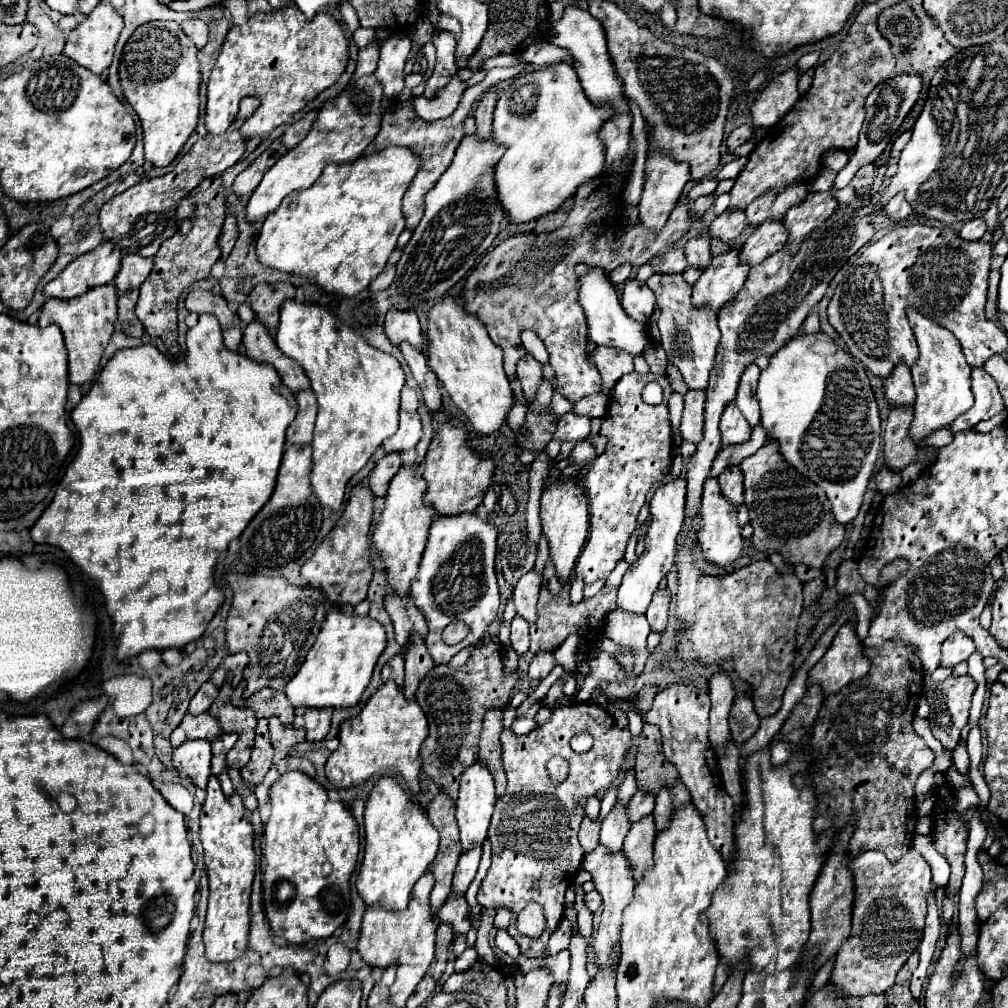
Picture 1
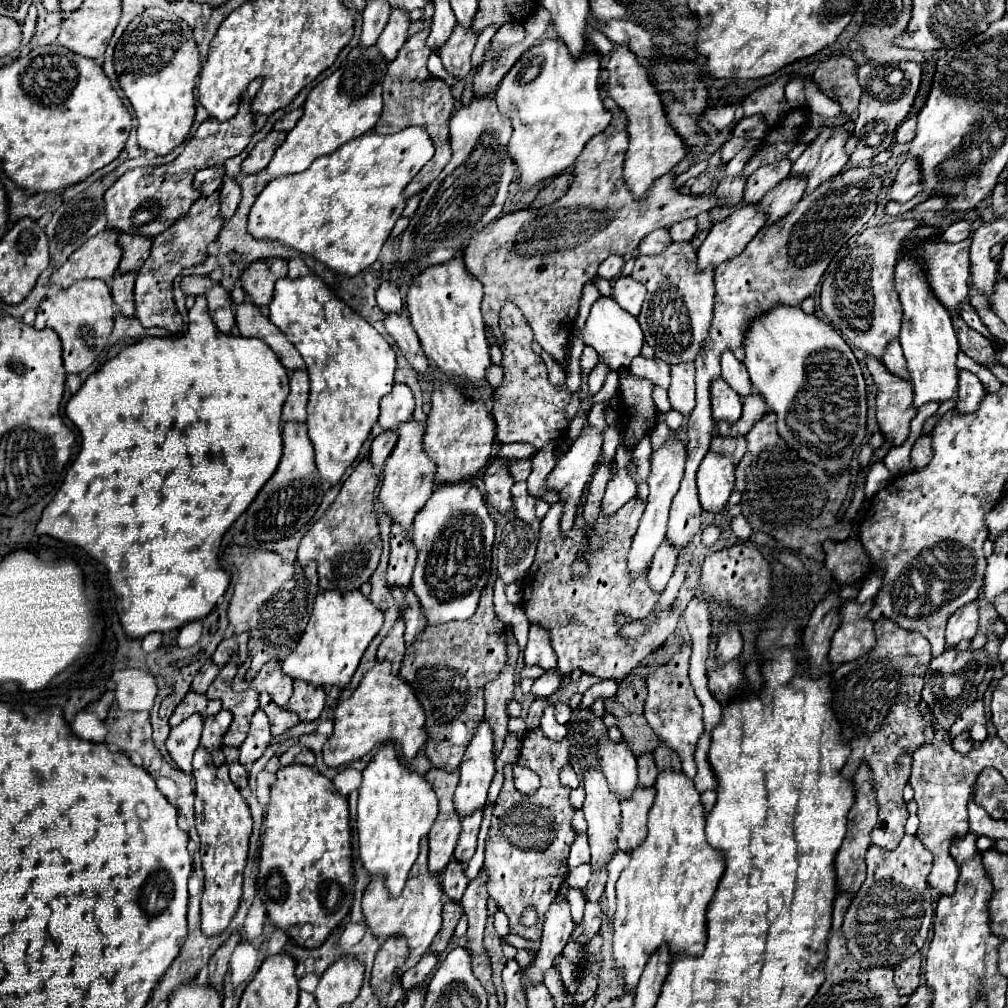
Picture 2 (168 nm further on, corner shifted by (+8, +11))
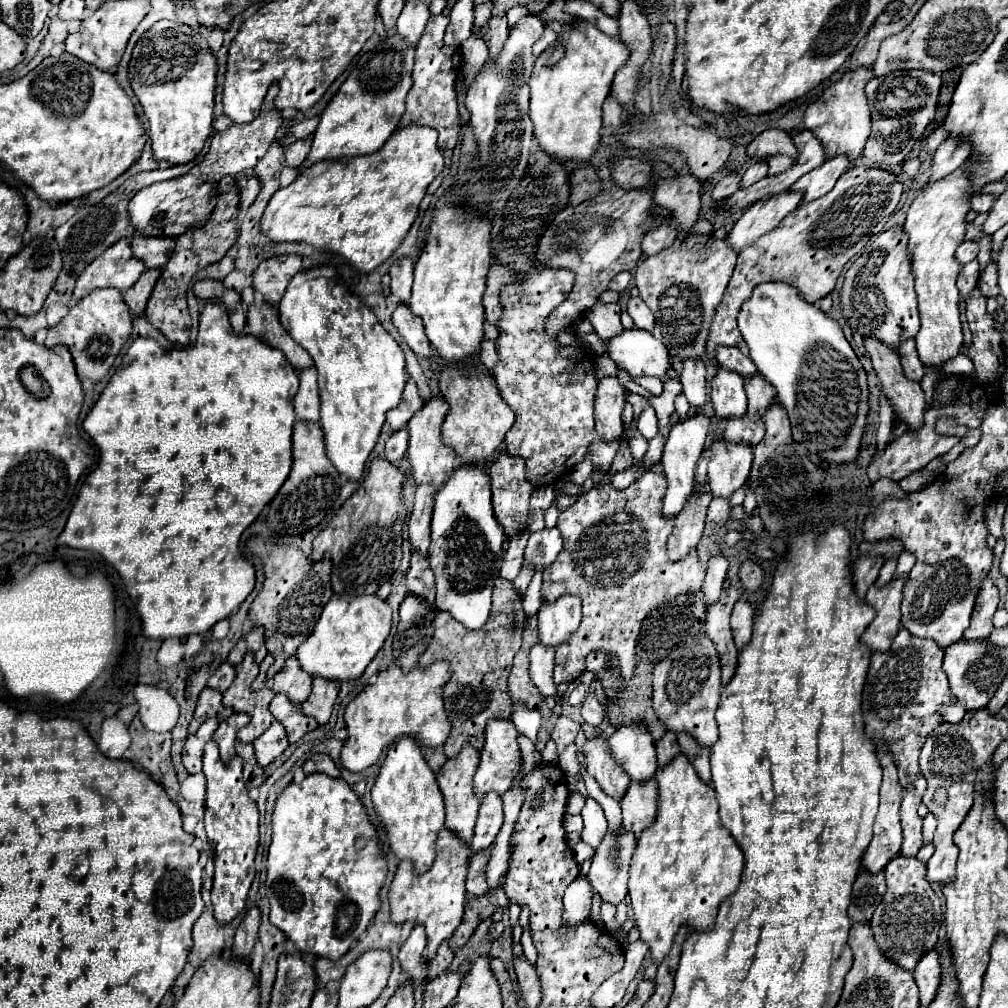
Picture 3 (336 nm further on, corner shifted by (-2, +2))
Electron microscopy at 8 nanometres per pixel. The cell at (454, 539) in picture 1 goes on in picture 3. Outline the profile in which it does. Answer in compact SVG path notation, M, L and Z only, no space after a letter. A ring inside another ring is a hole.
M460 466L452 472L448 482L436 494L434 514L432 514L432 542L428 550L428 560L436 578L436 610L450 612L464 628L478 630L484 626L490 614L492 586L500 578L500 568L504 562L504 530L496 522L492 502L490 502L490 478L478 466Z

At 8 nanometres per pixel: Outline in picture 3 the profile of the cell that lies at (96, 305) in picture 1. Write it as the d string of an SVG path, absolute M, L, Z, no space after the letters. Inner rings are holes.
M102 288L84 296L76 306L70 308L70 312L56 326L48 328L46 346L56 344L68 346L74 358L78 378L100 382L114 364L116 354L126 344L130 332L132 332L132 316L122 294L116 288Z

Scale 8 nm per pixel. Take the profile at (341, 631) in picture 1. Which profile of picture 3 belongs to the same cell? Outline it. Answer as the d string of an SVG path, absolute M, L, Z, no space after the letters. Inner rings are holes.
M332 596L314 632L300 644L296 658L304 672L334 682L358 680L390 634L392 608L378 596Z

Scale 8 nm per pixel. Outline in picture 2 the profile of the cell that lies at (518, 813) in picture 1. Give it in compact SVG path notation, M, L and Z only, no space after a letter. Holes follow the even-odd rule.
M540 729L526 733L518 755L518 765L538 773L542 785L532 797L518 793L514 787L512 765L506 765L504 785L492 813L492 827L488 833L484 859L484 871L488 873L488 895L498 903L500 911L508 915L510 931L532 941L540 941L544 913L568 875L568 851L576 837L570 825L574 811L568 799L570 789L562 787L558 773L568 761L572 761L572 757L574 743L570 735L564 741L550 741ZM528 907L538 911L538 921L534 927L524 927L520 923L520 915Z

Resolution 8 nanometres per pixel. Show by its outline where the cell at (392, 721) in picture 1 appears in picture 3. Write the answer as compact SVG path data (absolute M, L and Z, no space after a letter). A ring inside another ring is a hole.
M436 662L428 670L412 668L408 674L394 666L384 676L378 676L374 684L366 686L344 712L348 738L340 752L342 766L350 772L362 772L380 758L386 746L402 736L412 736L428 748L444 746L450 734L450 722L442 702L442 686L448 682L448 674L448 662Z

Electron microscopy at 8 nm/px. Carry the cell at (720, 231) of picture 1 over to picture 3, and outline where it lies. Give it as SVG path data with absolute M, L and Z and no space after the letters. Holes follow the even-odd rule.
M756 162L756 164L752 164L748 170L746 170L746 174L742 176L742 180L740 180L740 186L744 188L744 186L752 186L754 182L758 182L758 180L762 180L768 172L768 164L766 162Z

